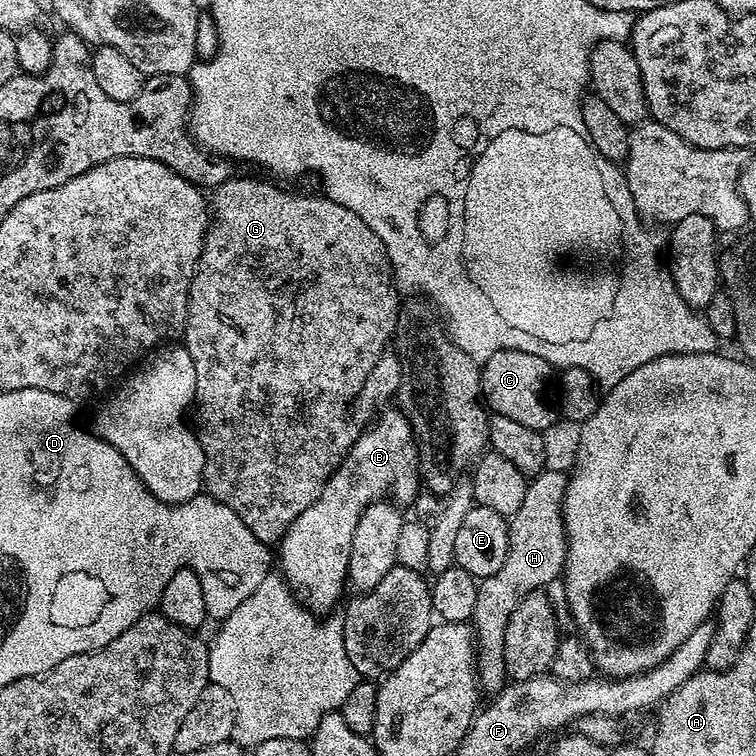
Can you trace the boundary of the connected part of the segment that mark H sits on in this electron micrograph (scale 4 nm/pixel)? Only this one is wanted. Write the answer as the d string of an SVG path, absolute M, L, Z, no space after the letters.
M551 470L542 471L529 479L522 506L518 506L516 513L508 520L510 550L506 550L506 558L498 574L490 574L490 578L479 581L478 602L474 606L470 623L476 641L476 678L485 693L495 694L505 686L506 626L518 602L522 602L526 594L547 589L547 584L555 580L557 583L561 579L568 553L568 539L564 529L564 491L568 481L569 477L565 473L563 476Z

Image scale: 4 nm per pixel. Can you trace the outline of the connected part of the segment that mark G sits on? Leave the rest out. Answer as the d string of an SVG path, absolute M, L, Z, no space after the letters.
M229 178L222 182L210 196L210 223L202 246L200 261L194 278L188 284L188 317L182 333L183 347L194 358L194 378L196 379L196 399L194 416L200 423L198 439L204 455L203 491L214 497L222 506L230 506L242 522L246 522L250 534L263 544L275 545L286 534L286 530L318 498L333 468L348 452L354 439L354 425L350 419L352 399L362 390L366 374L374 370L374 362L389 347L396 331L396 319L402 303L401 293L392 278L390 258L382 238L354 214L338 202L323 195L299 196L287 192L276 184L264 180L236 180Z

